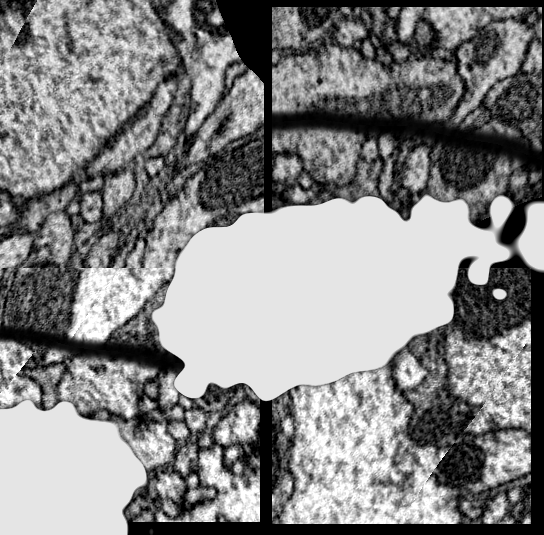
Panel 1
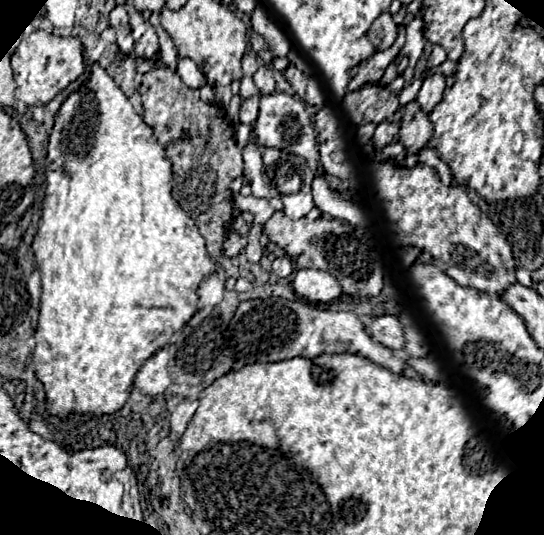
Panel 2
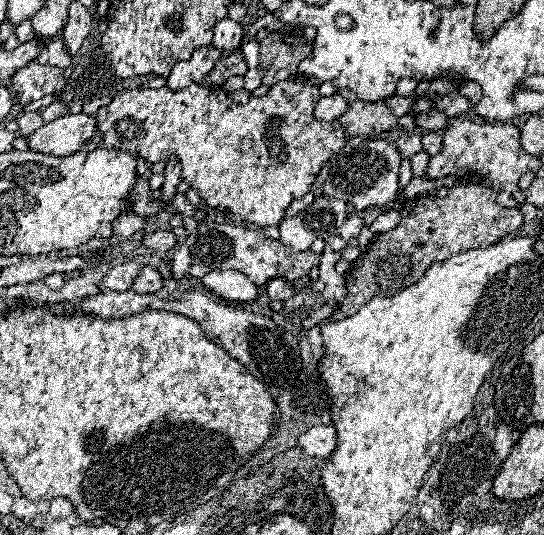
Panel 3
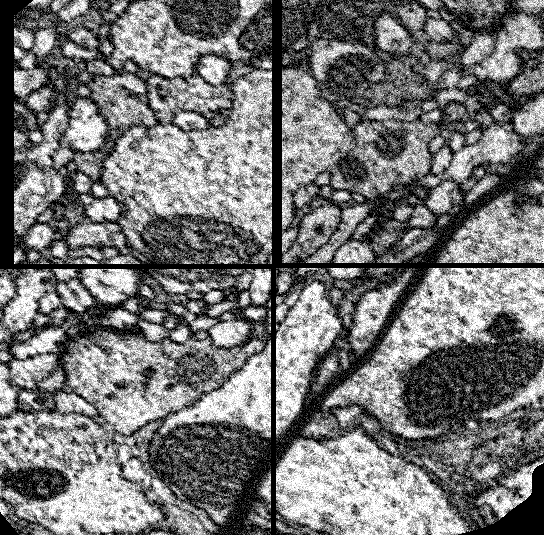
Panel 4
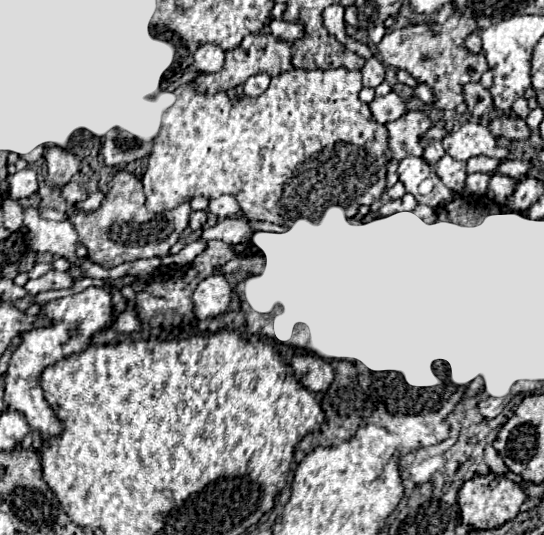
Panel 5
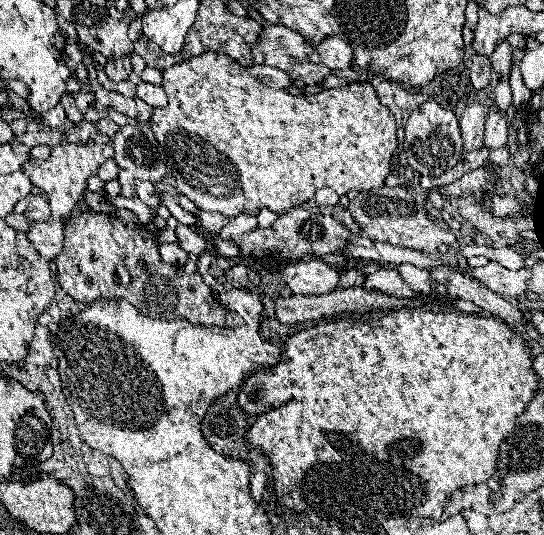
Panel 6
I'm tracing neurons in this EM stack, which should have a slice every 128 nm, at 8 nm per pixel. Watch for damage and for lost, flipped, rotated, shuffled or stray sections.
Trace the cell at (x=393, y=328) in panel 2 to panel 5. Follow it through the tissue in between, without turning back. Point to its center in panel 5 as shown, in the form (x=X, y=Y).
(x=78, y=316)

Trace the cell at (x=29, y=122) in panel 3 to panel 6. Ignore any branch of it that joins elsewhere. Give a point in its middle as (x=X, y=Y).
(x=496, y=129)

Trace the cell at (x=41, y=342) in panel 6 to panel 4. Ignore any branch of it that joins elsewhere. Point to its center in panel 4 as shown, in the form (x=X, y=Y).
(x=135, y=470)

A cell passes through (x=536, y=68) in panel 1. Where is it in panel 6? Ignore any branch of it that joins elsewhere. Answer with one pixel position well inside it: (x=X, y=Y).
(x=473, y=124)

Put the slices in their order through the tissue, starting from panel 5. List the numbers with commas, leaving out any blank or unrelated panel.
5, 4, 6, 1, 3, 2

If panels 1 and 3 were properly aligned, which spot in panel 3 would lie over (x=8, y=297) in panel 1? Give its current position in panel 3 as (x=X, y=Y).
(x=501, y=355)

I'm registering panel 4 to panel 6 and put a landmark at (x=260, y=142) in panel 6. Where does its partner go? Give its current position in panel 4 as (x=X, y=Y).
(x=227, y=189)

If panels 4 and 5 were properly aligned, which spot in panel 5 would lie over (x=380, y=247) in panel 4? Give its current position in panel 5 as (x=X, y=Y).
(x=189, y=296)

